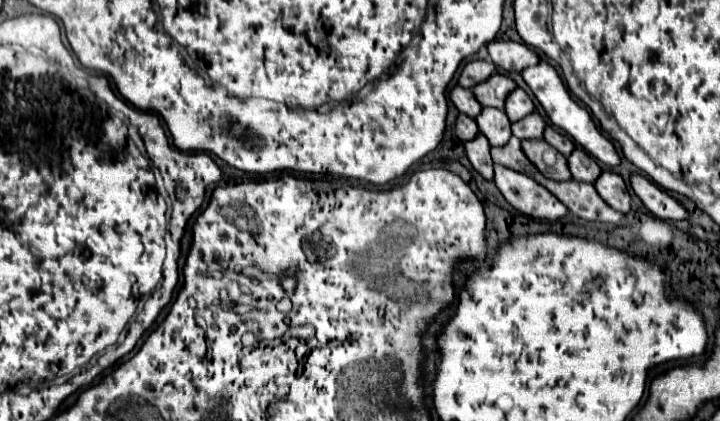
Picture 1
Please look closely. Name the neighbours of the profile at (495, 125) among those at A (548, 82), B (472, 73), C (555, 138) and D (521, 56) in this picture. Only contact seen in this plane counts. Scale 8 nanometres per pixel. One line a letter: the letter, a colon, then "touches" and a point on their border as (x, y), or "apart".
A: apart
B: apart
C: apart
D: apart

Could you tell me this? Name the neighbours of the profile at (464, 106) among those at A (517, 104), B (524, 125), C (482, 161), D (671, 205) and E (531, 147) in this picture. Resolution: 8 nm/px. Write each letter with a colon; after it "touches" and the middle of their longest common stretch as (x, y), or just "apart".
A: apart
B: apart
C: apart
D: apart
E: apart

